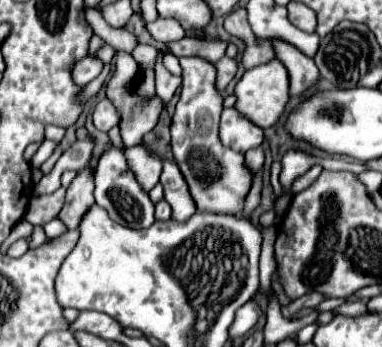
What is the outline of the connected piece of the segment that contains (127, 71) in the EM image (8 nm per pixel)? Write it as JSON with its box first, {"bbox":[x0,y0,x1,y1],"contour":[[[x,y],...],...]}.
{"bbox":[106,51,164,147],"contour":[[[122,51],[116,53],[116,69],[106,85],[106,97],[114,103],[116,111],[120,113],[120,133],[122,133],[122,141],[126,147],[140,145],[142,137],[156,127],[158,117],[164,107],[160,97],[140,97],[136,93],[134,85],[138,83],[138,75],[140,75],[140,65],[136,63],[136,59],[130,53],[122,53]]]}

